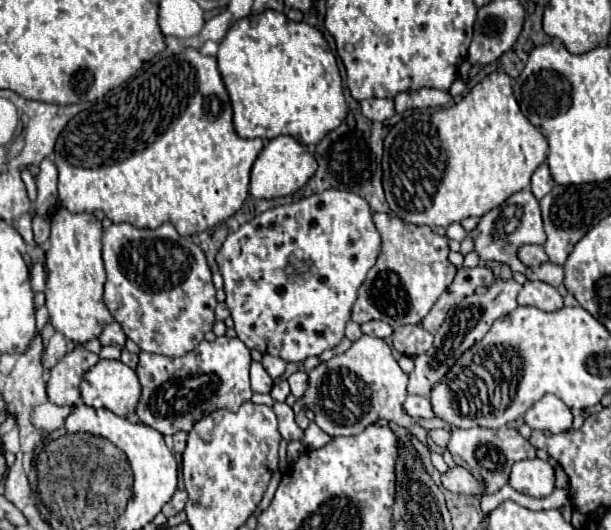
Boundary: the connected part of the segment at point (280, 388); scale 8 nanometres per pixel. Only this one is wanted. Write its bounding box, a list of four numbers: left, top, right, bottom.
[269,380,289,402]

